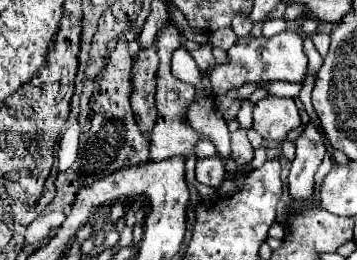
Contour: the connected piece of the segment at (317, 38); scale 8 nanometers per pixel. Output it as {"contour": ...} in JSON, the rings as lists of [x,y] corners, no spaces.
{"contour":[[[314,34],[312,36],[312,42],[316,46],[316,50],[326,56],[328,54],[328,48],[330,48],[330,34]]]}

